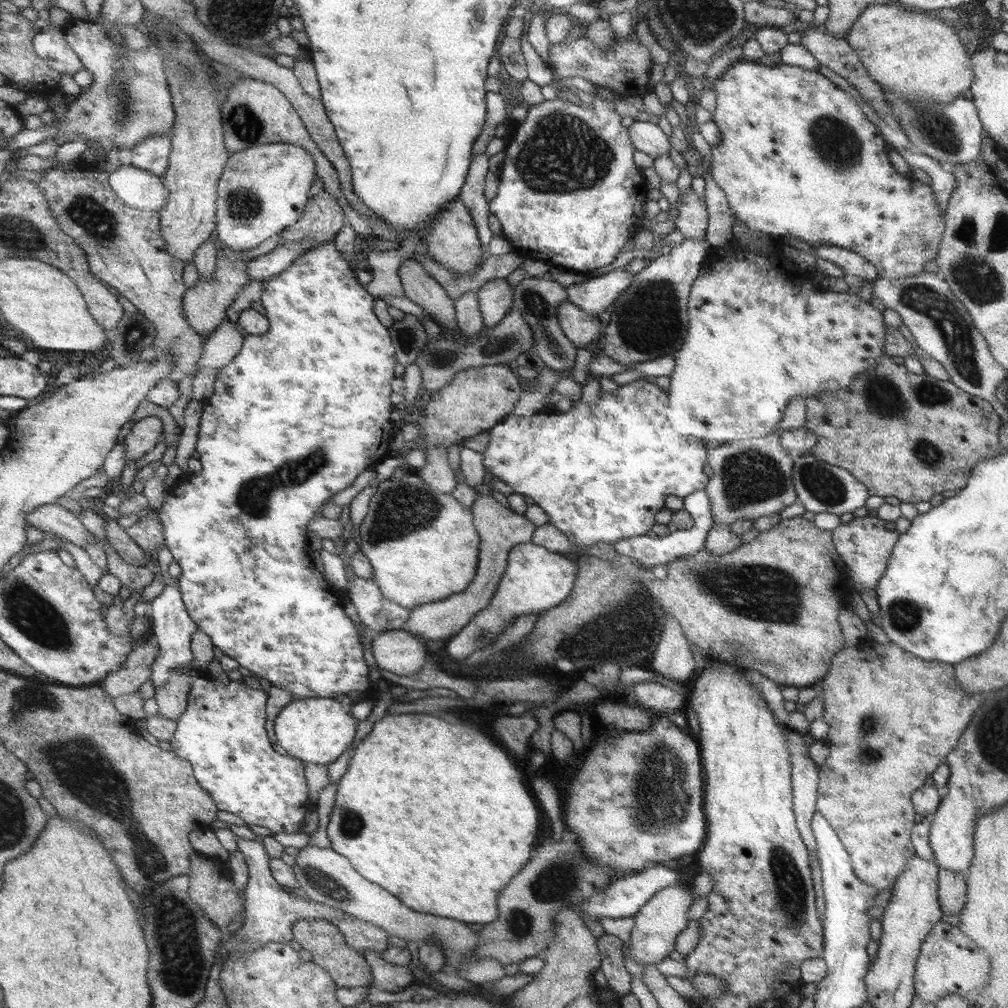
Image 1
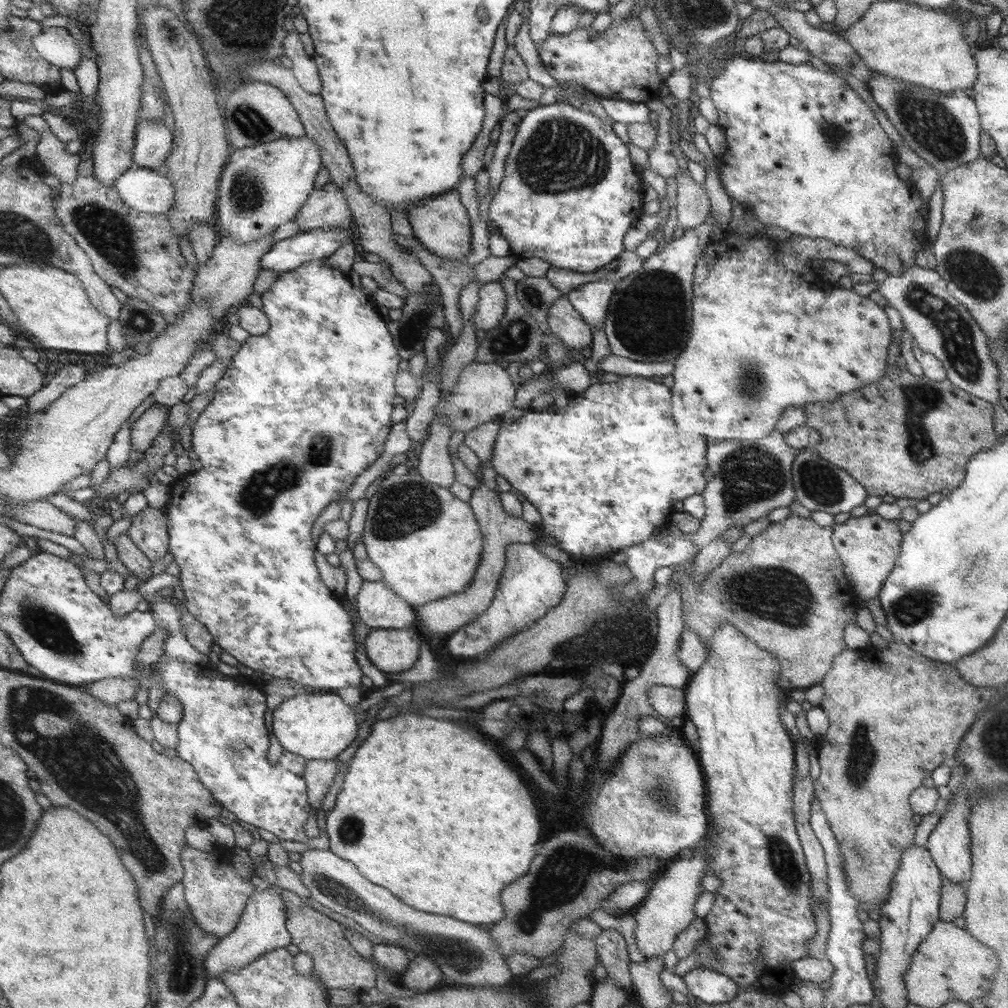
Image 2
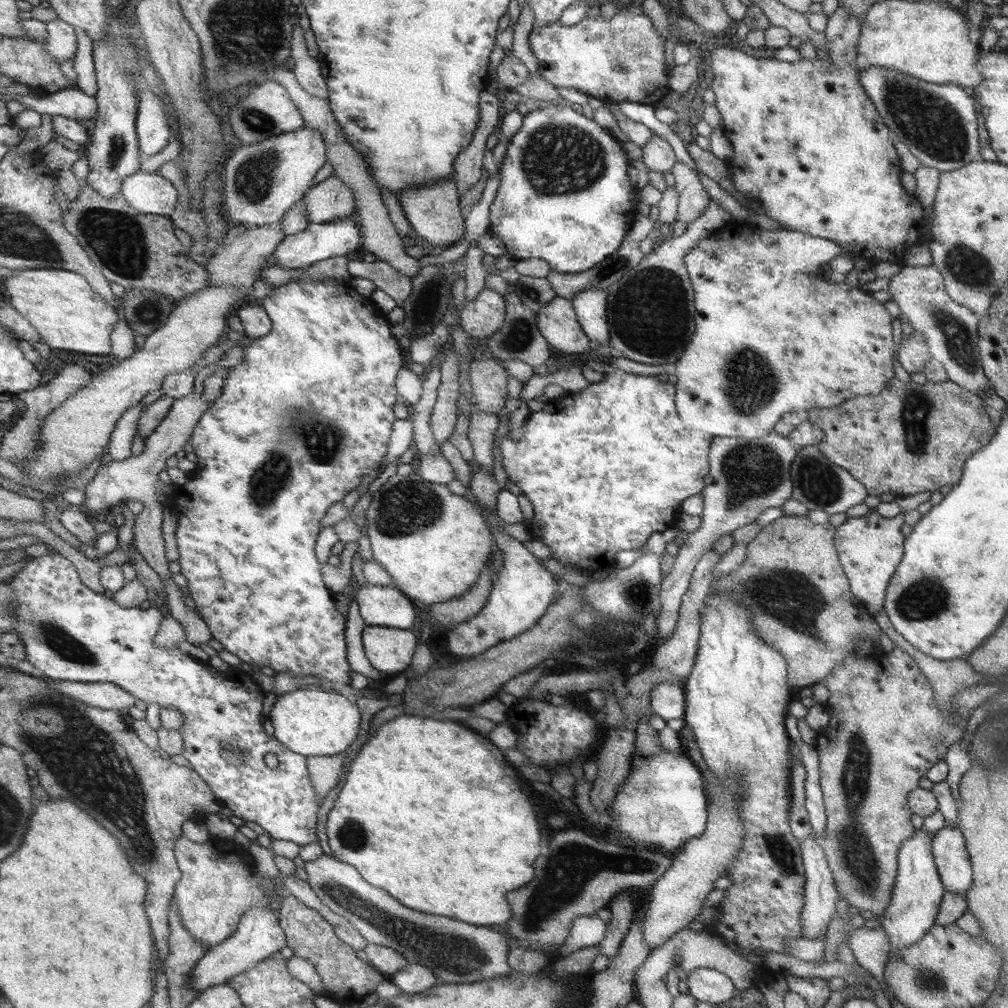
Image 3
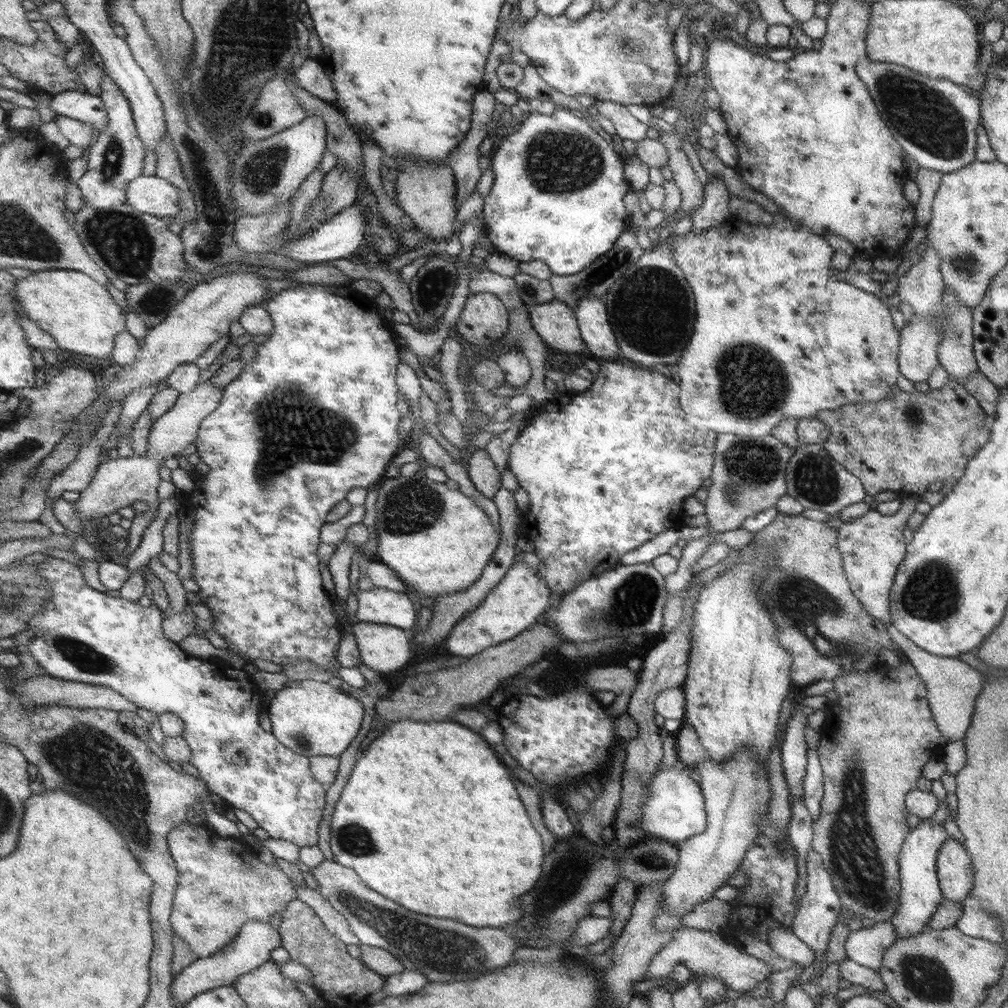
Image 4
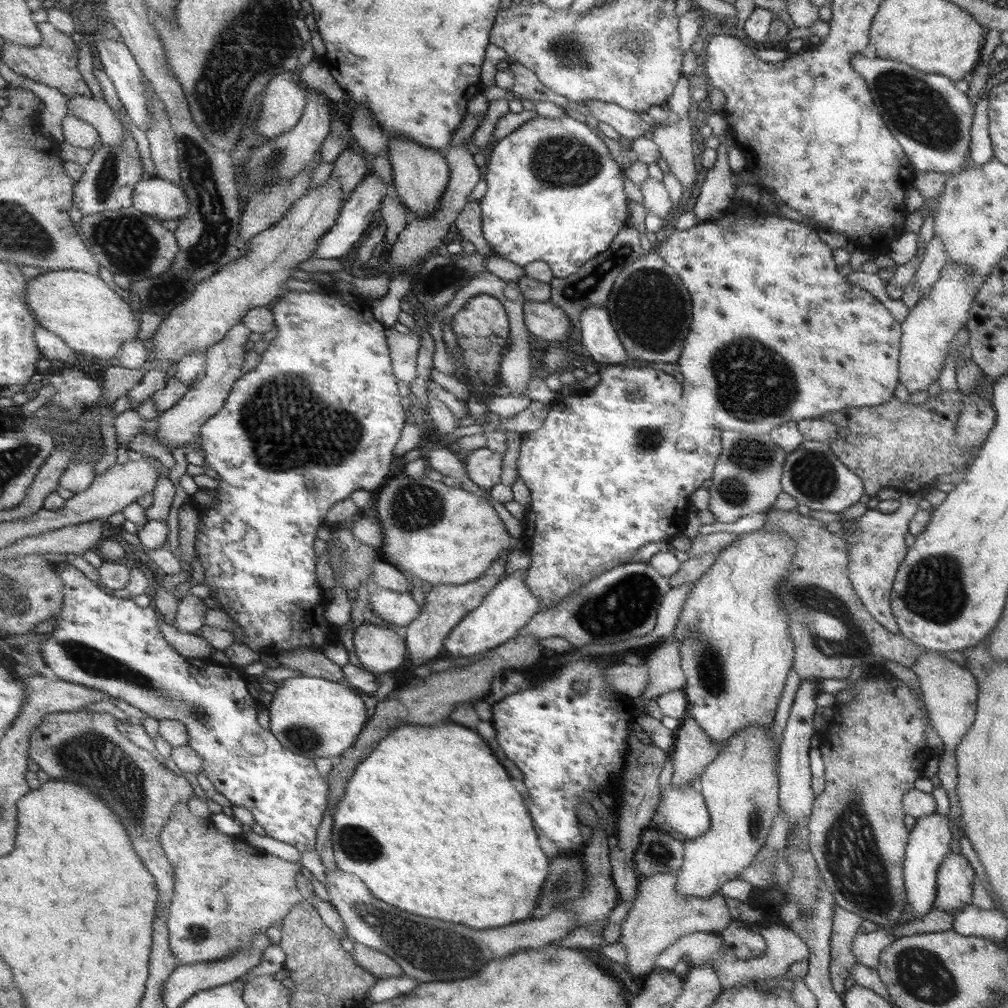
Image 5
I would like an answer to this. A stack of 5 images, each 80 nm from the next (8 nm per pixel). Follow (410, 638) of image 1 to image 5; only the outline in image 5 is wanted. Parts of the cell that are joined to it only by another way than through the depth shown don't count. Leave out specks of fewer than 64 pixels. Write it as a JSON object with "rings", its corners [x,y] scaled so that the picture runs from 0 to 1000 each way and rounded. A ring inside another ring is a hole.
{"rings":[[[359,618],[350,626],[352,651],[367,668],[384,668],[402,655],[399,629],[388,622]]]}

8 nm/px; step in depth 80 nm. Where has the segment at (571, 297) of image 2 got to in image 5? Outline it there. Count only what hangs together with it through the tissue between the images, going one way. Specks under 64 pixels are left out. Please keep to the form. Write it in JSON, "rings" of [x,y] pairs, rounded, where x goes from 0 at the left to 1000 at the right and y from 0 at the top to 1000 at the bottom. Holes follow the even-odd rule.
{"rings":[[[600,305],[579,306],[574,321],[575,340],[586,357],[599,362],[618,363],[622,350]]]}

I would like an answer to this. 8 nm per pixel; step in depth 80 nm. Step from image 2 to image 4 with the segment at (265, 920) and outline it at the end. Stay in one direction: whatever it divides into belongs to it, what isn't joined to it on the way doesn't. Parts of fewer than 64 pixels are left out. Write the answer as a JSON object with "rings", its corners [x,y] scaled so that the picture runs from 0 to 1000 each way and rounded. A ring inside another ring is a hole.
{"rings":[[[246,913],[238,921],[236,929],[209,949],[195,951],[188,958],[184,959],[179,965],[173,966],[169,976],[171,996],[182,996],[197,985],[215,980],[216,978],[229,977],[235,969],[247,964],[249,961],[260,958],[268,950],[267,944],[279,938],[276,924],[267,920],[265,915]]]}

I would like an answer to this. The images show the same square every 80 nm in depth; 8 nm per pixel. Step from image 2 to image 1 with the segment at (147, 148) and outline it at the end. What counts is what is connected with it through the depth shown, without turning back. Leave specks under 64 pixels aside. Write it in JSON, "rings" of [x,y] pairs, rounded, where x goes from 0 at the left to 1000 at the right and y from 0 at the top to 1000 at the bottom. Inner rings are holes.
{"rings":[[[169,132],[144,136],[142,141],[134,144],[129,151],[132,165],[150,170],[154,175],[160,176],[167,167]]]}

